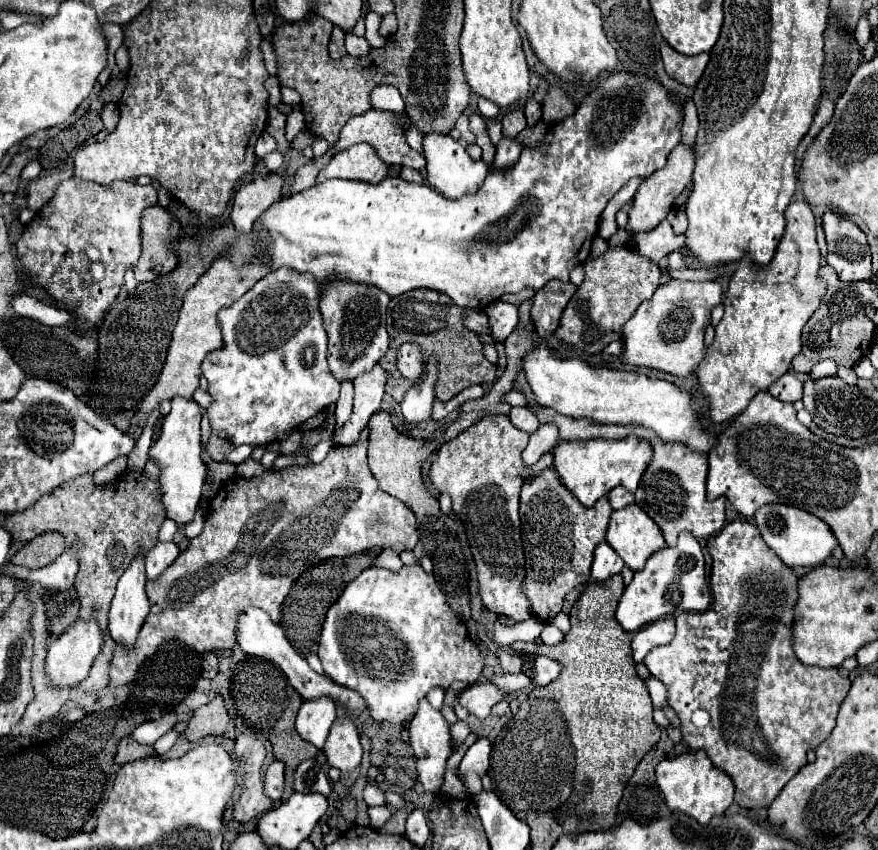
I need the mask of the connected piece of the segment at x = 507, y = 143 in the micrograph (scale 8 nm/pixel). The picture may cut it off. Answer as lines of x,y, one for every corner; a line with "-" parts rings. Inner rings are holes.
501,139
497,145
497,155
491,163
491,169
495,171
505,171
509,167
515,167
515,163
519,161
521,155
521,145
513,139

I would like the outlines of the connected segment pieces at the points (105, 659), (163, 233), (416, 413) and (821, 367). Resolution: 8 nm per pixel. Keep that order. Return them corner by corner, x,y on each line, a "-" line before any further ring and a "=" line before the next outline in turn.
107,635
107,641
103,645
103,651
97,655
87,679
83,679
81,683
77,683
75,691
81,691
81,693
93,693
93,691
99,691
103,687
107,687
107,681
109,681
109,661
111,661
111,655
113,655
113,649
115,649
115,641
=
153,205
141,217
141,257
133,267
137,281
153,281
155,277
175,269
175,259
167,253
167,243
181,235
177,219
163,207
=
427,357
427,373
421,383
413,385
401,403
401,413
407,423
419,425
425,421
433,421
433,403
435,403
435,383
437,383
439,367
435,357
=
825,359
825,361
819,361
813,369
811,369
811,373
809,373
809,379
821,379
821,377
831,377
831,375
835,375
835,371
837,371
837,365
835,365
835,361
833,359

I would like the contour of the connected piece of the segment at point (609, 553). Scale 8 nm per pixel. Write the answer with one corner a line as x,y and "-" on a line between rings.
603,541
595,549
595,561
593,561
593,567
591,567
591,579
593,581
605,581
611,575
621,573
623,567
625,567
623,559
619,559
619,555
615,555
615,549
607,541

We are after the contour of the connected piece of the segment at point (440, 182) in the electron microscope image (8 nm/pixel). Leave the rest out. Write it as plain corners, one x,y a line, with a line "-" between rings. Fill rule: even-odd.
427,133
423,135
423,149
427,159
427,183
439,191
447,199
459,199
463,195
473,195
481,189
485,177
487,177
487,165
483,161
473,161
465,147
459,141
453,141
451,135
443,133

